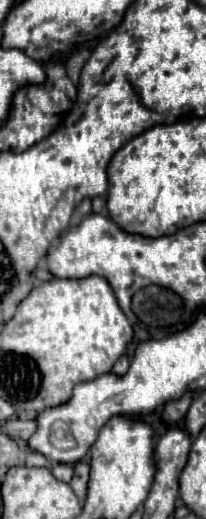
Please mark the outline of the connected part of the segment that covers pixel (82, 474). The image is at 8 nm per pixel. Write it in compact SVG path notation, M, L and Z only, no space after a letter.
M77 462L75 464L75 476L69 482L69 486L73 488L73 492L77 494L77 498L83 502L87 496L87 484L89 484L89 464L87 462Z

